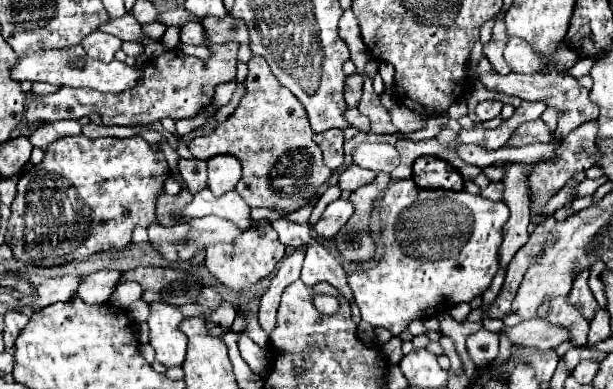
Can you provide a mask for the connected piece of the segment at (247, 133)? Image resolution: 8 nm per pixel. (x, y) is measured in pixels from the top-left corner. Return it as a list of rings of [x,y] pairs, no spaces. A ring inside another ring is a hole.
[[[250,59],[244,85],[246,93],[238,109],[210,135],[190,141],[188,151],[192,157],[208,161],[208,189],[216,197],[232,191],[240,181],[236,191],[250,207],[276,209],[288,215],[304,207],[316,195],[318,187],[330,179],[332,171],[324,165],[322,151],[318,143],[314,143],[314,131],[306,119],[306,111],[302,111],[298,99],[274,79],[266,59]],[[208,155],[216,157],[208,159]]]

